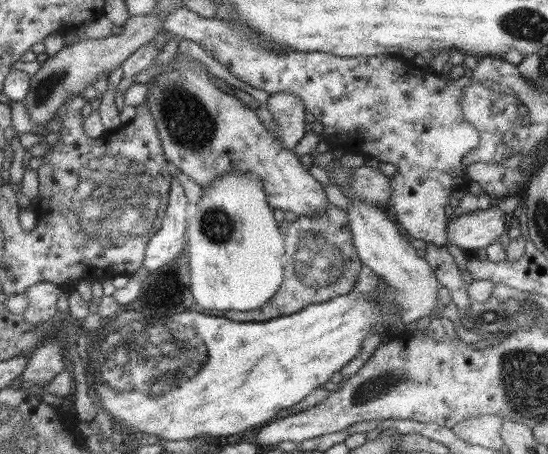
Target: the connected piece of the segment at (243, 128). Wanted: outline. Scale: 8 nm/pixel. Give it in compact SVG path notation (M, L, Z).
M178 52L170 57L169 63L174 63L174 67L169 67L168 63L153 65L159 72L145 83L147 93L143 103L158 129L159 142L171 169L184 173L202 188L207 187L214 178L228 172L257 175L263 183L268 205L282 211L292 211L297 217L314 215L325 208L328 203L322 193L322 186L308 175L308 171L298 163L298 159L290 151L284 151L281 141L274 139L262 127L260 119L252 113L252 110L244 106L234 95L222 92L210 80L211 74L204 65L188 54Z

